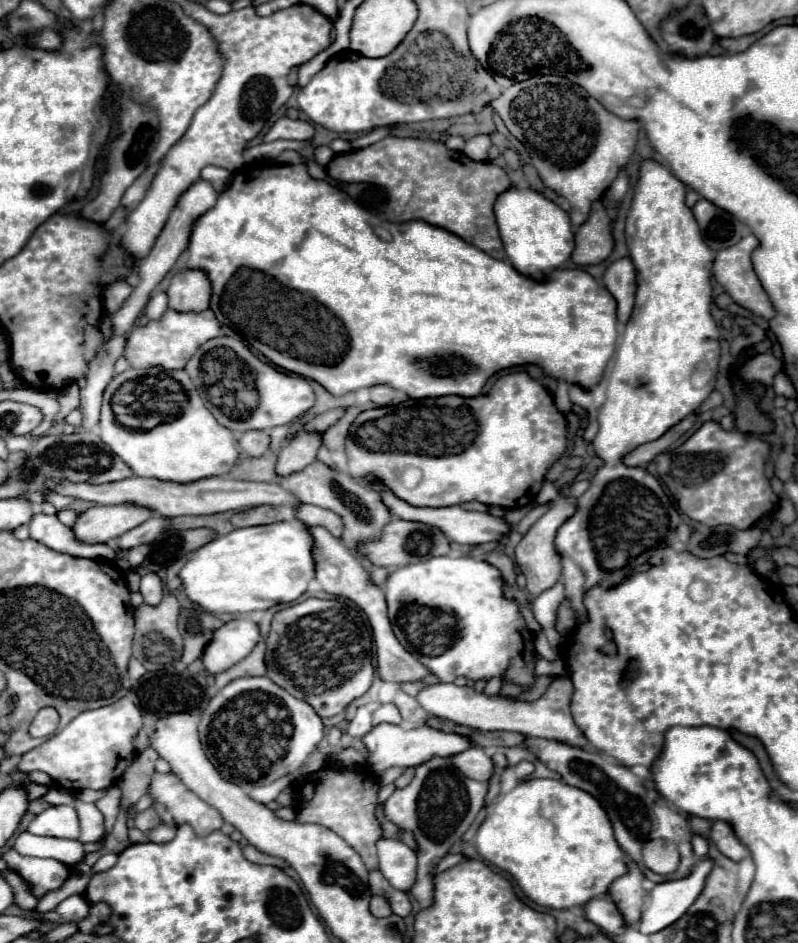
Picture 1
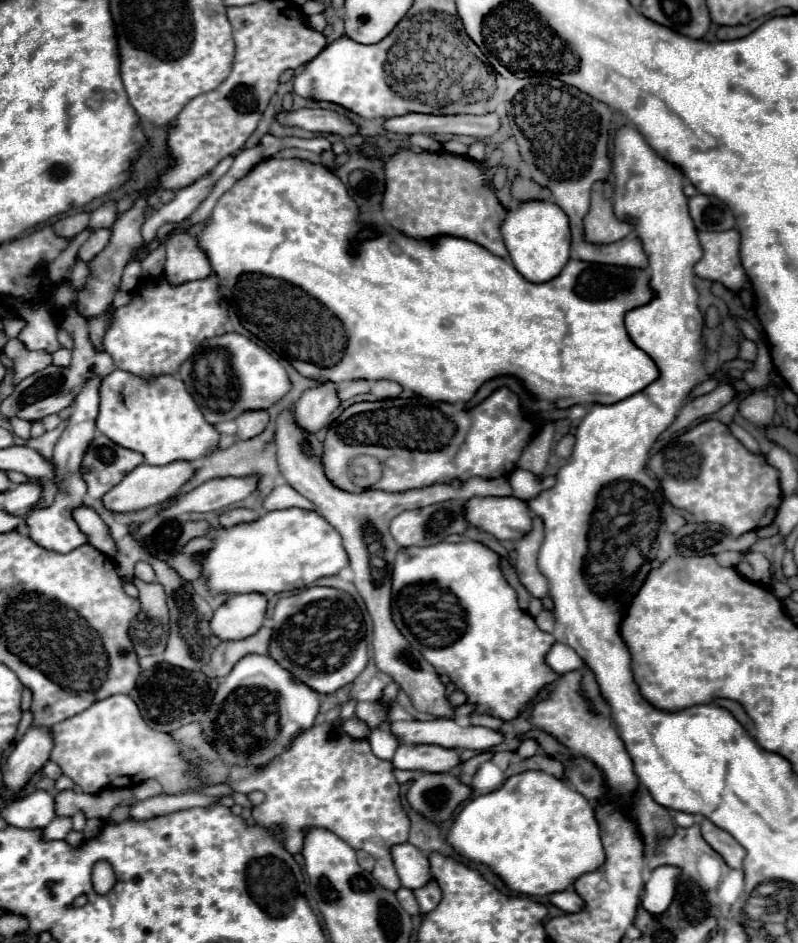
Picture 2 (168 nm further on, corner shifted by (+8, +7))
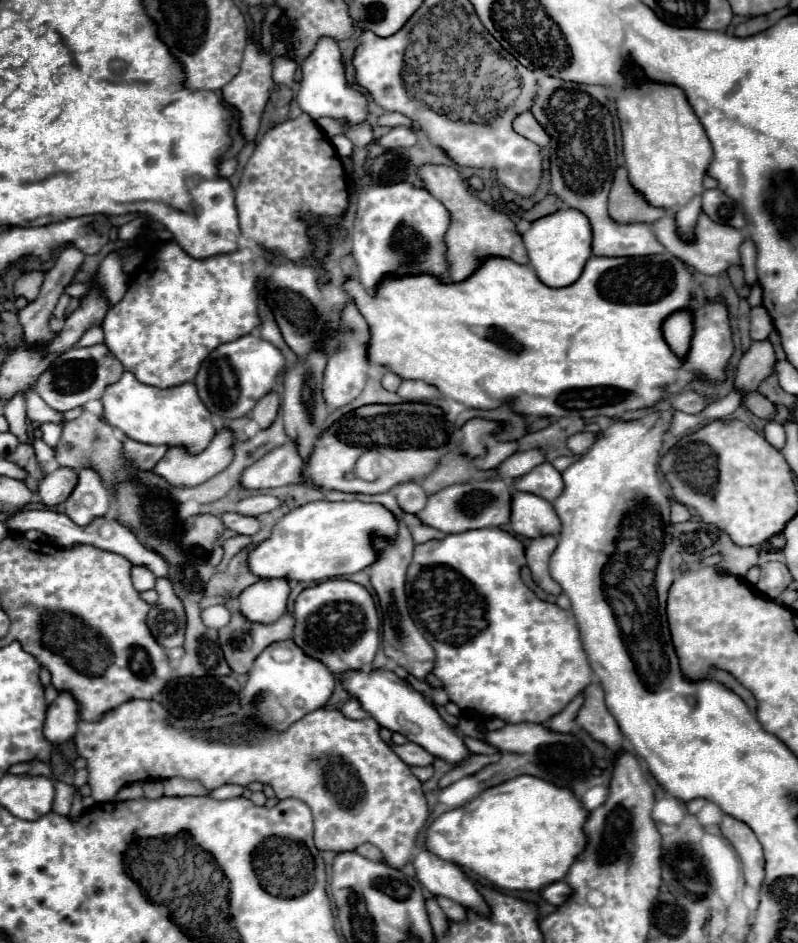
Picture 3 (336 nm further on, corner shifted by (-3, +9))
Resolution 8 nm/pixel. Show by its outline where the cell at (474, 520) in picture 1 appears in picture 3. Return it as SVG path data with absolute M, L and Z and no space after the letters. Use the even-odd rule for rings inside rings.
M512 491L510 493L510 529L512 533L534 539L540 535L554 535L560 529L558 515L554 513L552 505L532 493Z

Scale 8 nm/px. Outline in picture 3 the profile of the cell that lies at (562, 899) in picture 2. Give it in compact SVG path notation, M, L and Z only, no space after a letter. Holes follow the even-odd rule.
M558 881L558 883L552 883L542 889L544 899L552 905L562 905L566 901L566 897L570 897L570 893L572 893L572 889L570 889L570 885L566 885L566 881Z

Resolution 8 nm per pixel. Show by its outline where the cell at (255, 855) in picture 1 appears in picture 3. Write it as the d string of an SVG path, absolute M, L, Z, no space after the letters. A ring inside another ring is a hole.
M134 699L106 711L98 721L78 721L74 743L76 753L88 763L88 785L96 803L110 803L124 785L146 779L180 777L186 781L200 781L208 791L228 783L248 785L260 781L274 789L278 801L294 797L312 809L314 845L320 851L338 853L356 849L362 843L372 843L382 851L386 865L394 869L402 869L410 861L418 831L428 819L426 799L420 789L422 783L392 747L382 741L378 733L380 725L372 717L354 721L338 709L318 709L284 733L260 733L246 729L246 723L252 721L242 715L226 715L206 723L174 719L158 701Z

